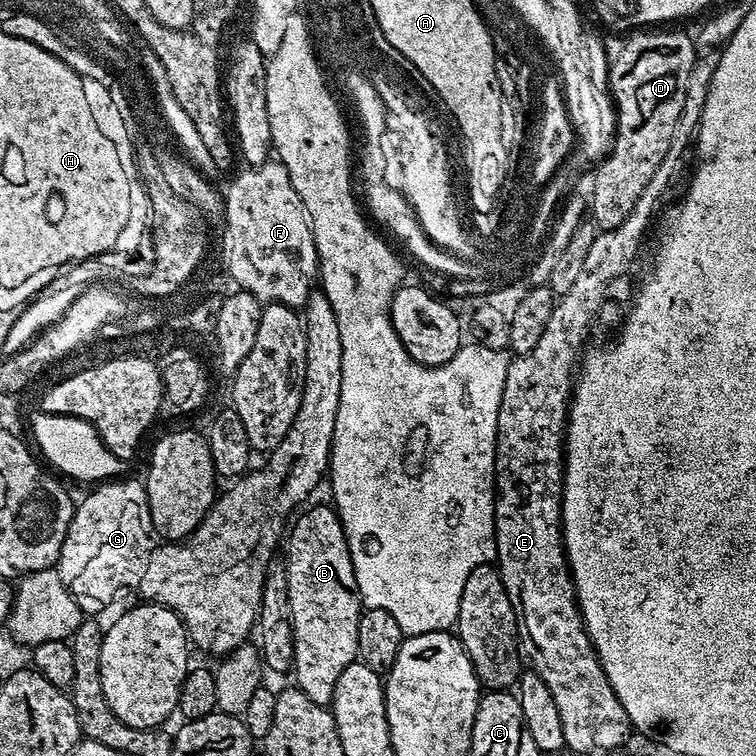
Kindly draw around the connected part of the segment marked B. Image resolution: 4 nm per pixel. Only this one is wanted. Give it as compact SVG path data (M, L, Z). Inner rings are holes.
M324 504L307 508L291 521L286 536L294 640L291 671L296 672L295 687L300 688L310 702L328 706L334 698L338 678L342 678L342 670L357 663L358 622L362 605L360 594L356 591L354 566L344 537L344 527L340 524L340 515L335 507L329 505L328 508Z

